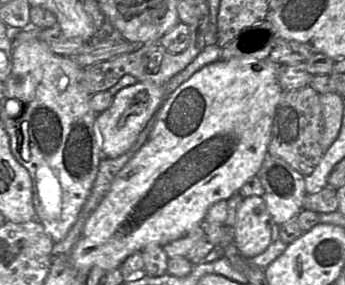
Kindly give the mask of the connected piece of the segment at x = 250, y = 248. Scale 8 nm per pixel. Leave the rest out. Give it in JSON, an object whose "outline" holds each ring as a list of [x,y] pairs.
{"outline":[[[261,196],[246,197],[236,215],[235,244],[245,258],[263,253],[271,243],[272,219]]]}

